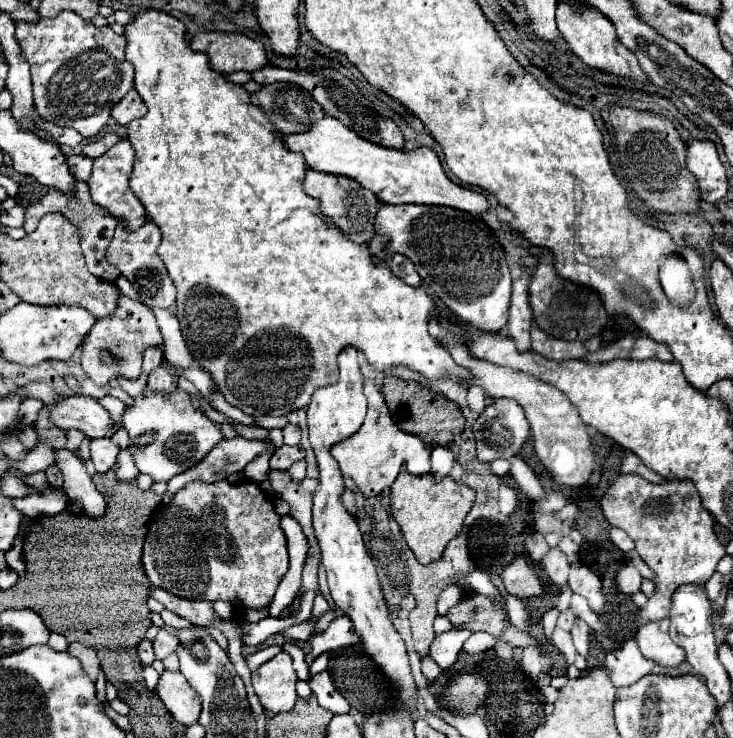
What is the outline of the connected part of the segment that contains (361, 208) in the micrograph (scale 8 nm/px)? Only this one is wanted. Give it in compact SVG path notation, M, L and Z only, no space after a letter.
M307 170L303 184L305 184L305 190L309 192L311 198L321 200L319 202L321 214L327 216L349 240L353 240L355 244L369 244L371 242L371 238L375 234L375 214L381 208L379 200L375 200L375 196L371 192L367 192L365 188L359 188L359 184L355 184L353 180L325 176L323 172L311 172L311 170Z

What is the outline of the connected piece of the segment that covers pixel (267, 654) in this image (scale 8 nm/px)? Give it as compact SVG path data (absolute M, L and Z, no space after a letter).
M272 645L258 651L257 653L248 655L245 658L247 667L251 670L251 672L254 672L257 668L259 668L259 666L276 656L281 650L282 648L280 645Z

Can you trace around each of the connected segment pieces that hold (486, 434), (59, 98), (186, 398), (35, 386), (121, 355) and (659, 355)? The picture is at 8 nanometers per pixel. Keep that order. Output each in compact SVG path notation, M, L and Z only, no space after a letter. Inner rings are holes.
M495 400L489 404L473 424L475 444L477 444L477 460L479 462L493 462L497 458L513 458L519 454L521 446L529 438L529 422L525 418L525 412L515 400Z
M61 12L55 18L41 18L39 24L17 24L15 36L31 66L37 112L53 124L77 130L83 138L97 136L105 128L111 108L133 88L133 64L125 58L125 36L115 34L109 26L95 28L93 24L83 24L83 20L73 12Z
M145 386L145 390L133 398L133 404L125 408L123 428L129 434L129 452L133 454L139 472L149 474L155 482L169 482L173 476L193 468L211 452L211 448L215 444L219 444L223 440L223 432L221 432L219 424L215 424L207 416L203 416L193 406L191 396L187 392L183 392L181 388L165 394L165 392L157 392L157 390L151 390L149 386Z
M29 382L27 386L23 386L23 390L25 390L25 396L27 396L27 398L39 398L39 400L43 400L45 404L55 402L57 398L65 398L63 394L59 394L57 390L53 390L53 388L47 386L47 384L41 384L41 382Z
M119 294L119 302L117 302L117 310L101 320L95 322L95 326L91 328L91 332L85 336L83 340L83 346L81 346L81 366L85 370L85 374L97 384L97 386L107 386L109 380L113 380L115 376L123 376L127 380L137 380L139 374L141 374L141 358L143 358L143 352L151 346L163 346L163 338L161 338L161 332L159 332L159 326L155 322L155 314L139 304L137 300L133 298L127 298L123 294ZM107 350L119 364L119 372L101 372L101 366L103 362L99 360L99 354Z
M637 336L635 338L635 344L633 344L633 350L631 350L629 358L631 360L655 358L655 360L661 360L661 362L671 362L673 360L669 348L663 348L663 344L651 340L649 336Z

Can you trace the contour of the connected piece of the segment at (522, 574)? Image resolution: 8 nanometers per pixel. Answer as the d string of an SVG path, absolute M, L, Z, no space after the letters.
M524 556L516 557L513 564L504 568L501 580L507 594L515 598L533 598L543 594L543 582L539 580L533 564L529 564Z

